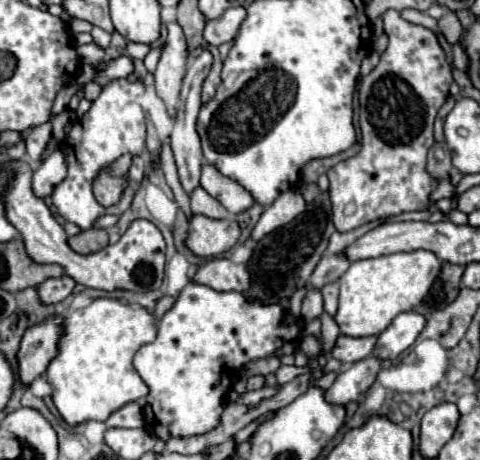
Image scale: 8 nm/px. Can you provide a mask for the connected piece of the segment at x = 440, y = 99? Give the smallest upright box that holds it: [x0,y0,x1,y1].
[328,9,452,233]

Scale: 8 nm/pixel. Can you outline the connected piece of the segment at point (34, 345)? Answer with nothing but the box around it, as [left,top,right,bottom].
[18,315,62,387]

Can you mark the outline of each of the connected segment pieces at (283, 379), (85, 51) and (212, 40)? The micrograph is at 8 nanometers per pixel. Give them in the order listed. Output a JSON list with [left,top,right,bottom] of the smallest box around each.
[[276,365,308,385],[76,43,106,65],[204,7,246,45]]

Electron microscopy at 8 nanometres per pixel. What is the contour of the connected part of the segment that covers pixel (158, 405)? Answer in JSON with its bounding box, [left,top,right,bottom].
[134,281,302,441]

